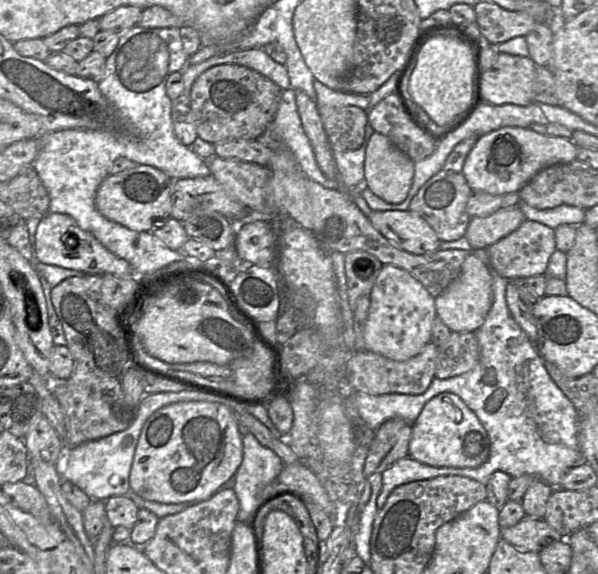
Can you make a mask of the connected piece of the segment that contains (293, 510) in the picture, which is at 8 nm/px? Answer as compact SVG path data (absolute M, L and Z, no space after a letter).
M289 495L282 496L270 502L260 510L257 516L258 540L262 538L264 518L272 510L282 510L289 514L295 521L303 537L311 539L314 544L318 543L316 530L306 505L302 504L294 496Z

